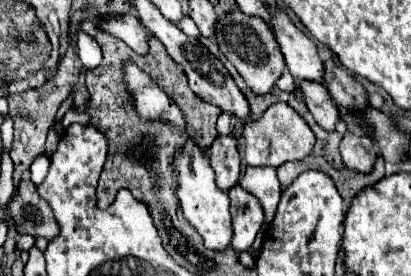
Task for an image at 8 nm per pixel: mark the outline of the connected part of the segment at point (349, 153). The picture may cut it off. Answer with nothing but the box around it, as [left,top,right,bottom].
[340,131,376,173]

